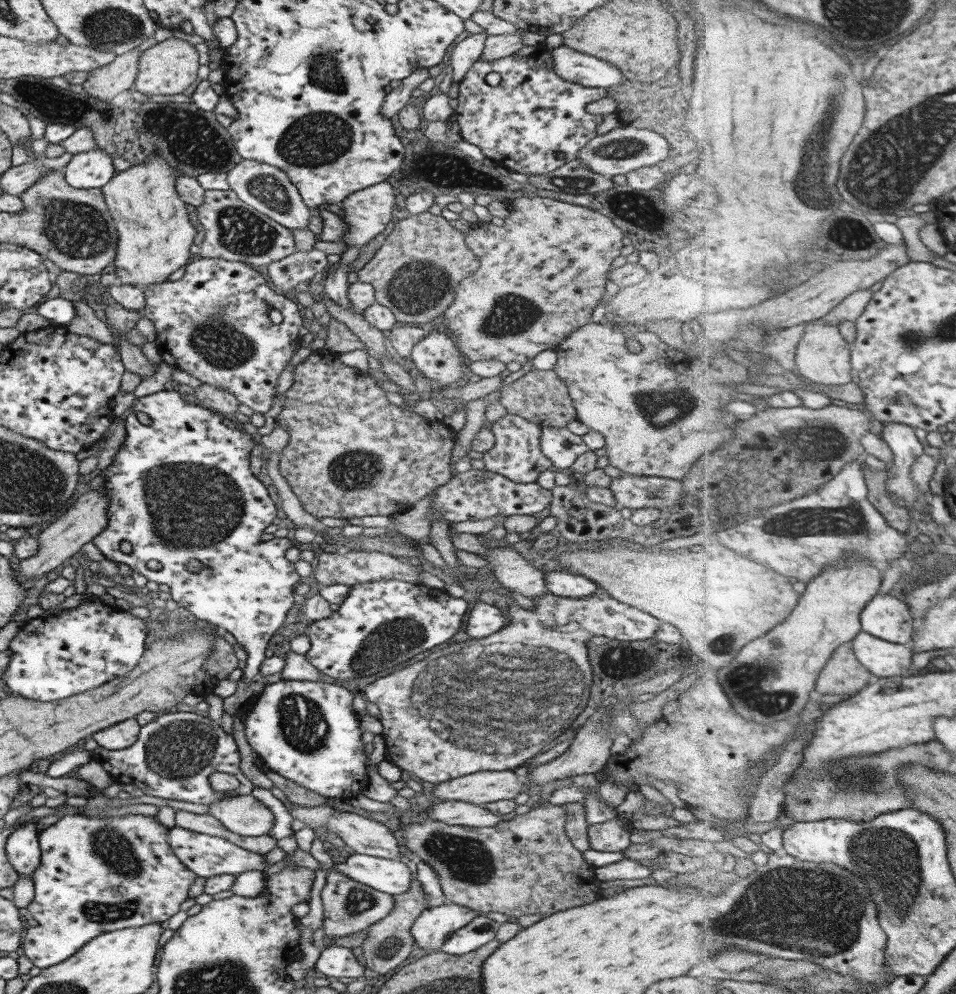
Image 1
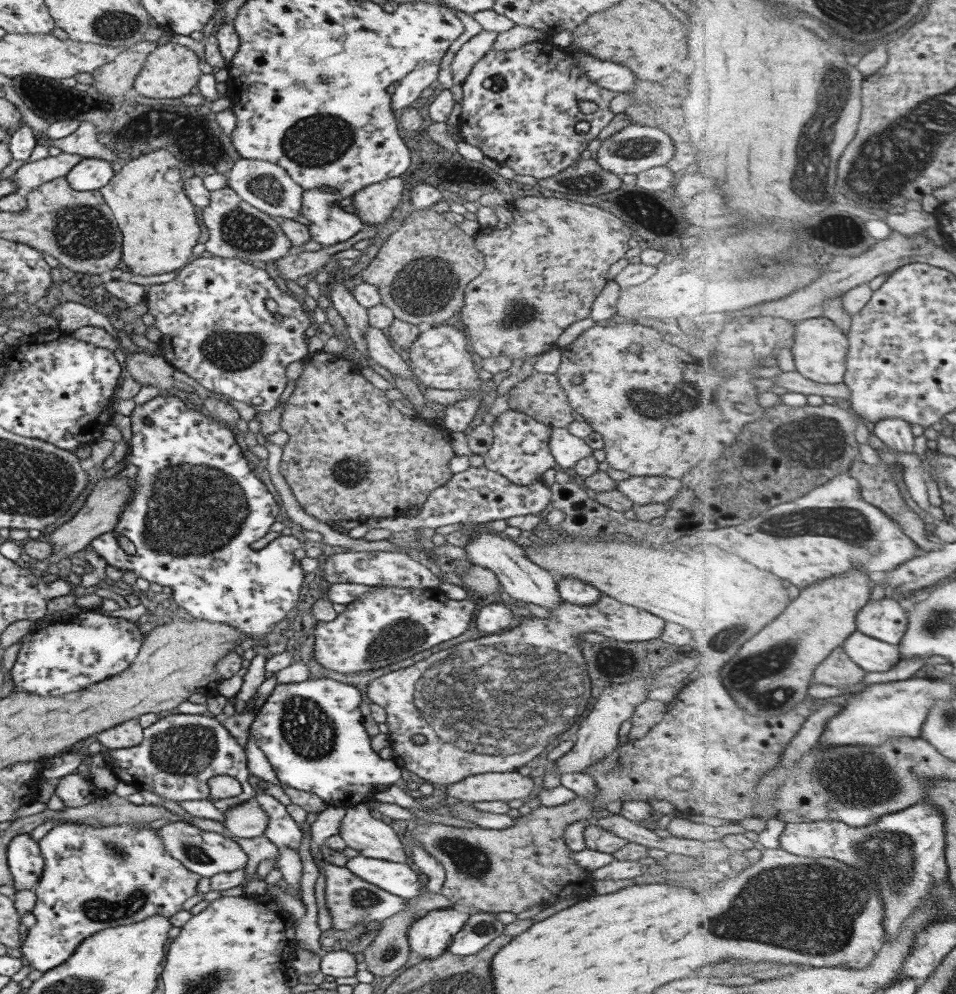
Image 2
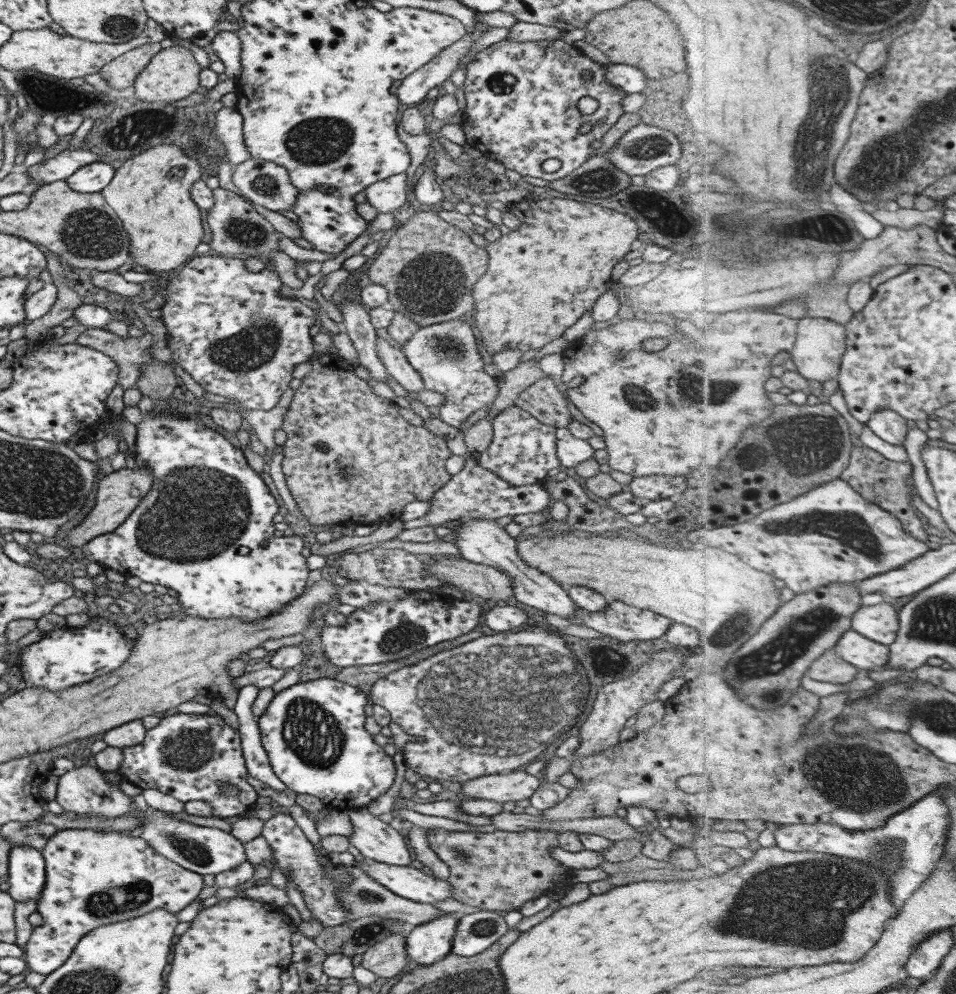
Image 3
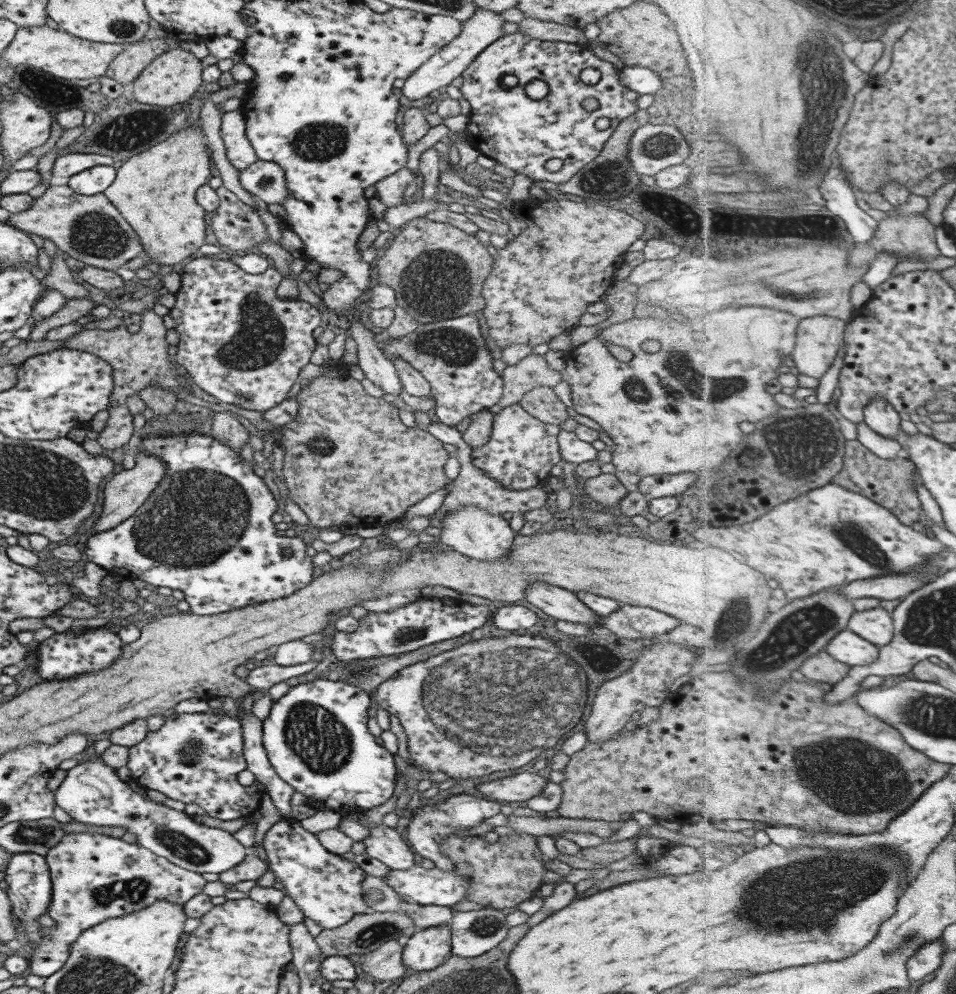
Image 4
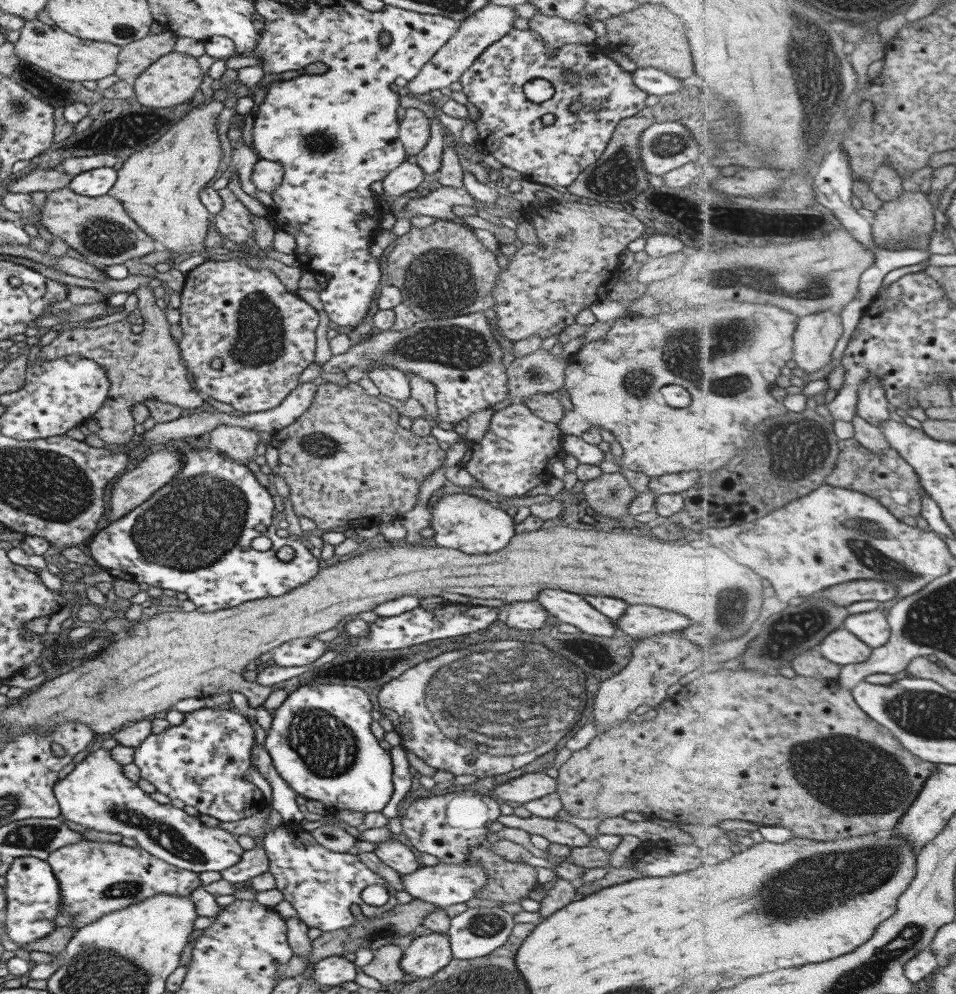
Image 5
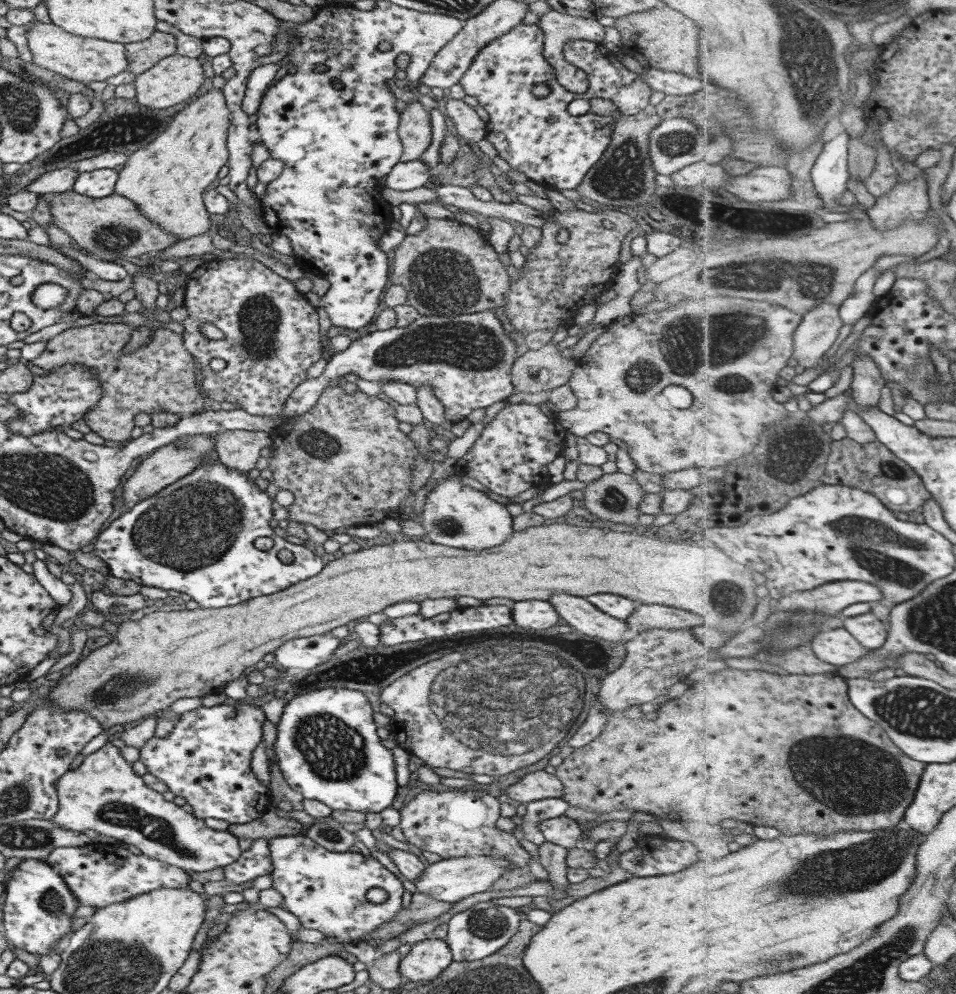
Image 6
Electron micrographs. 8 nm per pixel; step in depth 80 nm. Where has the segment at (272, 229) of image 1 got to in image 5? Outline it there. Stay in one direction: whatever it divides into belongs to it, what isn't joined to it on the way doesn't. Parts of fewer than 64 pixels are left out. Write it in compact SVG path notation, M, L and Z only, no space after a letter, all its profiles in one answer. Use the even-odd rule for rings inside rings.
M228 188L217 190L222 197L222 210L214 216L215 228L221 236L242 245L250 237L254 238L254 224L252 214L246 205Z

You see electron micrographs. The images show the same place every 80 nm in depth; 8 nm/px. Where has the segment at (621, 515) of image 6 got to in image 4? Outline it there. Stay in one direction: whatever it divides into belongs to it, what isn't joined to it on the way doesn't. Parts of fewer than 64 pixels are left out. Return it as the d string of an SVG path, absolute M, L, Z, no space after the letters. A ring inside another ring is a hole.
M600 473L585 482L584 490L596 503L618 507L629 491L614 474Z

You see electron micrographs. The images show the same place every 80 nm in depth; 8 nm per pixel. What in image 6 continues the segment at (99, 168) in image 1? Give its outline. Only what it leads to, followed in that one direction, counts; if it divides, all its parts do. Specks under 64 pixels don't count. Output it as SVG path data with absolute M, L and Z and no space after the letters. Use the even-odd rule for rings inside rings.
M111 168L83 172L76 177L72 190L90 198L102 199L115 193L118 177L119 173Z

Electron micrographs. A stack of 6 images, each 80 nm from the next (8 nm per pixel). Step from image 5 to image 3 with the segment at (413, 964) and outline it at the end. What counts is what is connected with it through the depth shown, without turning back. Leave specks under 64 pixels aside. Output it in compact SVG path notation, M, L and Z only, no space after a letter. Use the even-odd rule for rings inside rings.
M442 913L434 920L410 928L405 934L407 956L420 965L442 960L451 953L459 915Z

